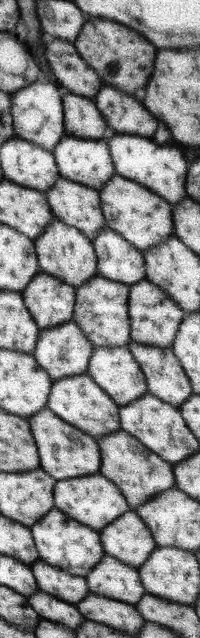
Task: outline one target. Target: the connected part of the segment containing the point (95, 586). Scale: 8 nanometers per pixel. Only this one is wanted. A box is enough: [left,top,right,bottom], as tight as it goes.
[85,556,143,604]

